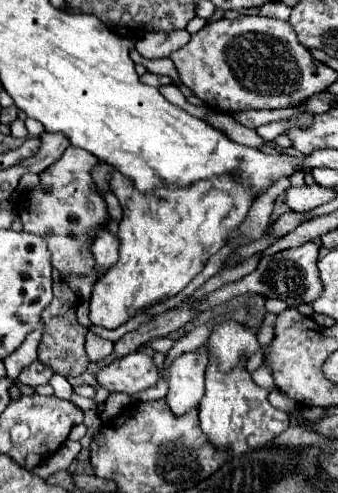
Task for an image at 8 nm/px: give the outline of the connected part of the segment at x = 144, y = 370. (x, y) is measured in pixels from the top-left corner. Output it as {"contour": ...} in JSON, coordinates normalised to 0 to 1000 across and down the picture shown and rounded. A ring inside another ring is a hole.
{"contour":[[[402,712],[379,724],[337,728],[290,757],[290,777],[320,793],[355,793],[373,801],[444,789],[467,777],[467,740],[444,720]]]}

